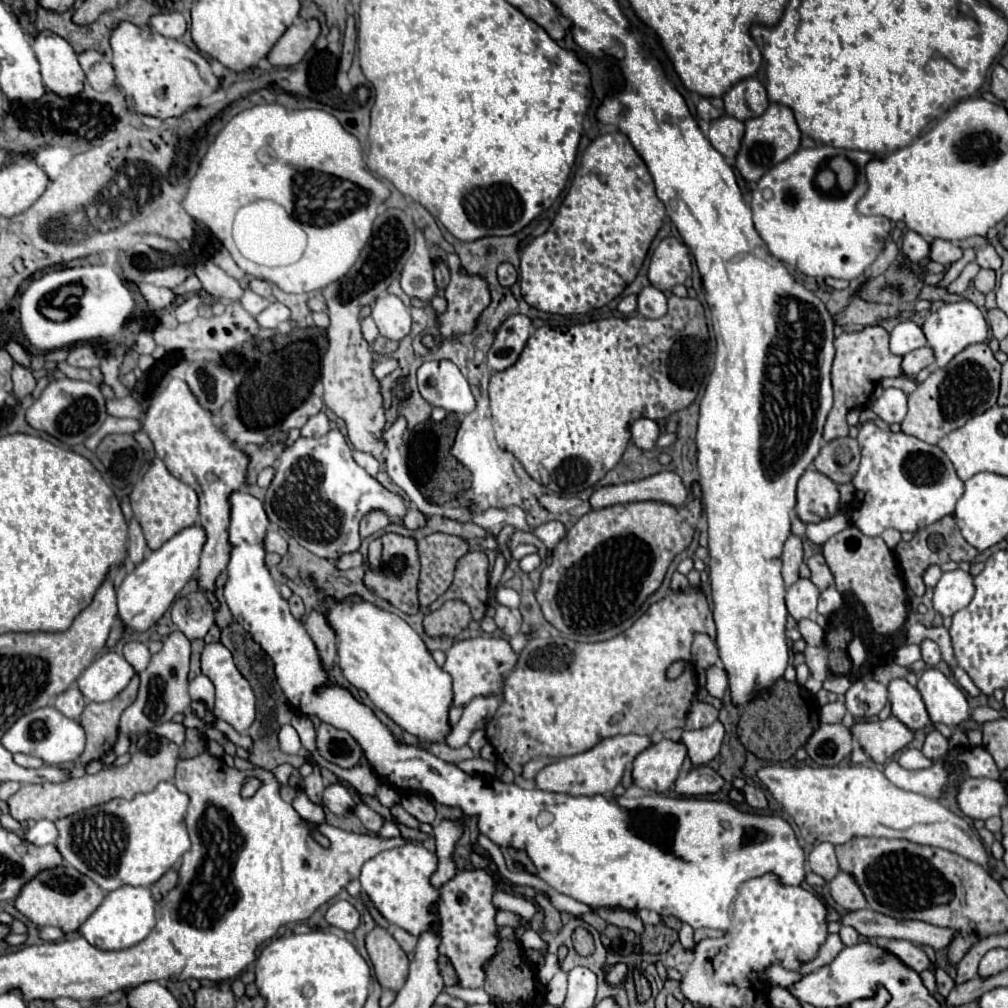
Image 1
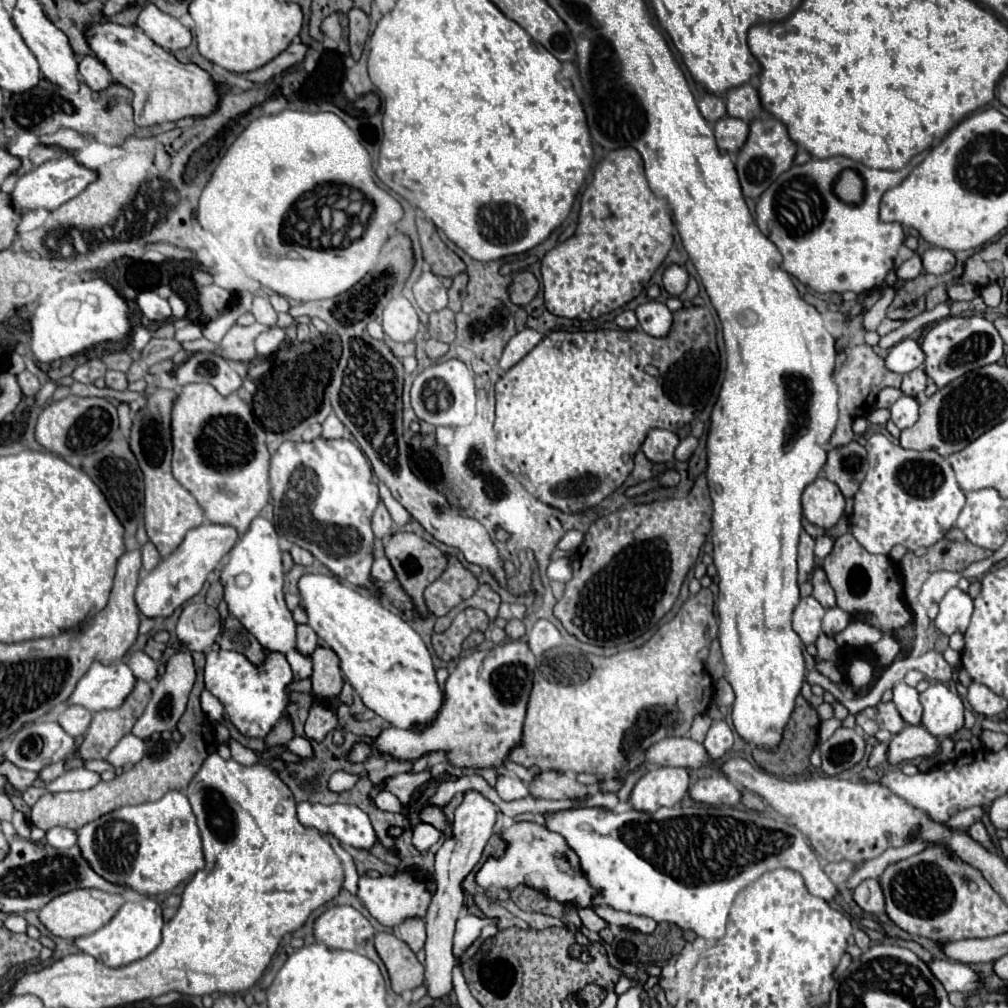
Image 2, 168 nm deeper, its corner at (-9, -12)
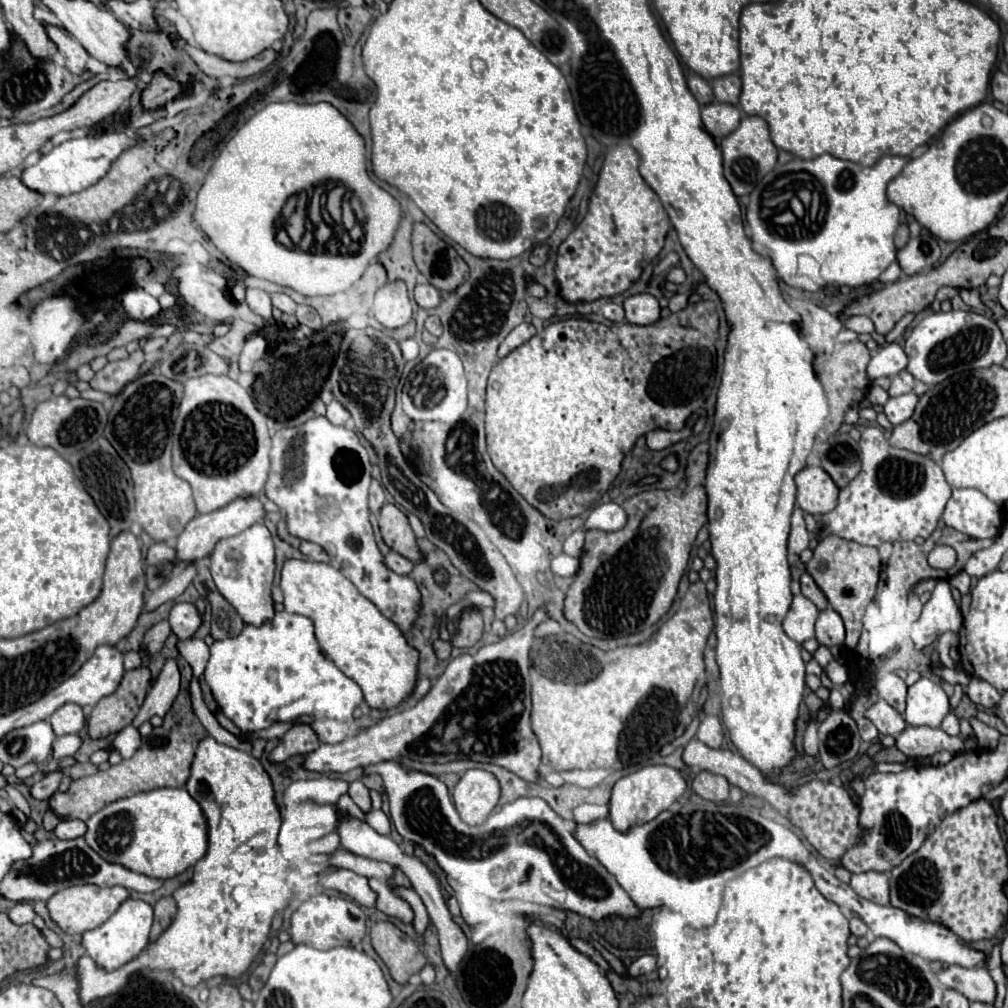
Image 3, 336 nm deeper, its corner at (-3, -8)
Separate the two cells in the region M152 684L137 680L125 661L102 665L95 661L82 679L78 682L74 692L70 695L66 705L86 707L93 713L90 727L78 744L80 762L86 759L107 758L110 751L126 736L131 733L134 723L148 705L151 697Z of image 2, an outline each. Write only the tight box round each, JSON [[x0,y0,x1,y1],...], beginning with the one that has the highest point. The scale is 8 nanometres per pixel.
[[66,661,136,713],[78,680,151,760]]

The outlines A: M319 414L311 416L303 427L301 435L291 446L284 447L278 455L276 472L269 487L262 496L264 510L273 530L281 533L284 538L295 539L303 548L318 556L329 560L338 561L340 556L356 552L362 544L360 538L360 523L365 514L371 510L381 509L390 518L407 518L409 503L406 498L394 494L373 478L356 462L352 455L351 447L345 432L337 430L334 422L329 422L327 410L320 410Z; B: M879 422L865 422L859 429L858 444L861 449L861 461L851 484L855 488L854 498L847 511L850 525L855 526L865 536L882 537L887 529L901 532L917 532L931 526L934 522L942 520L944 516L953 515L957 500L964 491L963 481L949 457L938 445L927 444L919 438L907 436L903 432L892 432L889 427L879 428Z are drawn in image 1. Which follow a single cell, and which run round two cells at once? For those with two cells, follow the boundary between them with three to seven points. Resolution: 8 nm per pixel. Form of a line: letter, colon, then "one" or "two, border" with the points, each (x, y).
A: two, border (333, 424), (322, 435), (311, 437), (300, 435)
B: one

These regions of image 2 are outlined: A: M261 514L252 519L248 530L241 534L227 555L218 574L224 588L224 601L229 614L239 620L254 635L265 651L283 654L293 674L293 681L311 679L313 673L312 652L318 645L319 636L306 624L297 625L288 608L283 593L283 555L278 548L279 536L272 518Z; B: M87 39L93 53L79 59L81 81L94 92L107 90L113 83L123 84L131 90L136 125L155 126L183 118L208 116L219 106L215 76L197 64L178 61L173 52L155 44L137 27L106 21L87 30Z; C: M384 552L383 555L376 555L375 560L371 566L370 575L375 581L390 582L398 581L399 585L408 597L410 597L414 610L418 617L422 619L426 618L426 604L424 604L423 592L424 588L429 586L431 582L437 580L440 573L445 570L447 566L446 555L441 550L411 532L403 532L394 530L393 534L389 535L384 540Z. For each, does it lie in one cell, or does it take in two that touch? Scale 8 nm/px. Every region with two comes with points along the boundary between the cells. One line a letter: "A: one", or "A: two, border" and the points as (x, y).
A: two, border (297, 625), (295, 646), (299, 651), (310, 655)
B: two, border (92, 54), (105, 65), (115, 82)
C: two, border (383, 554), (394, 572), (395, 580)

